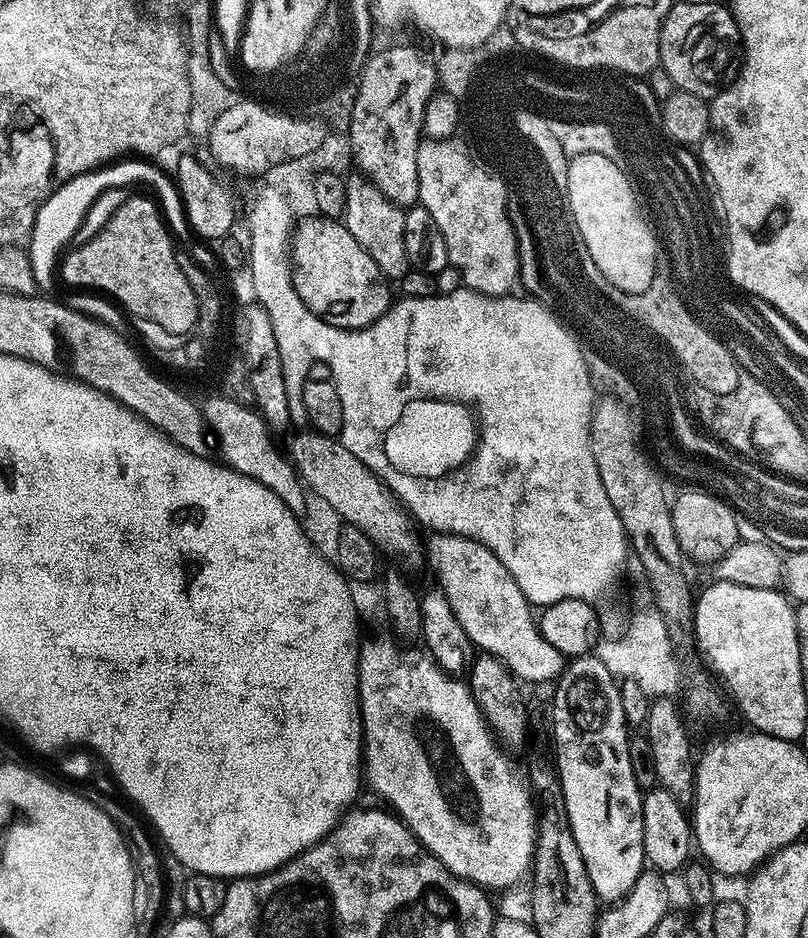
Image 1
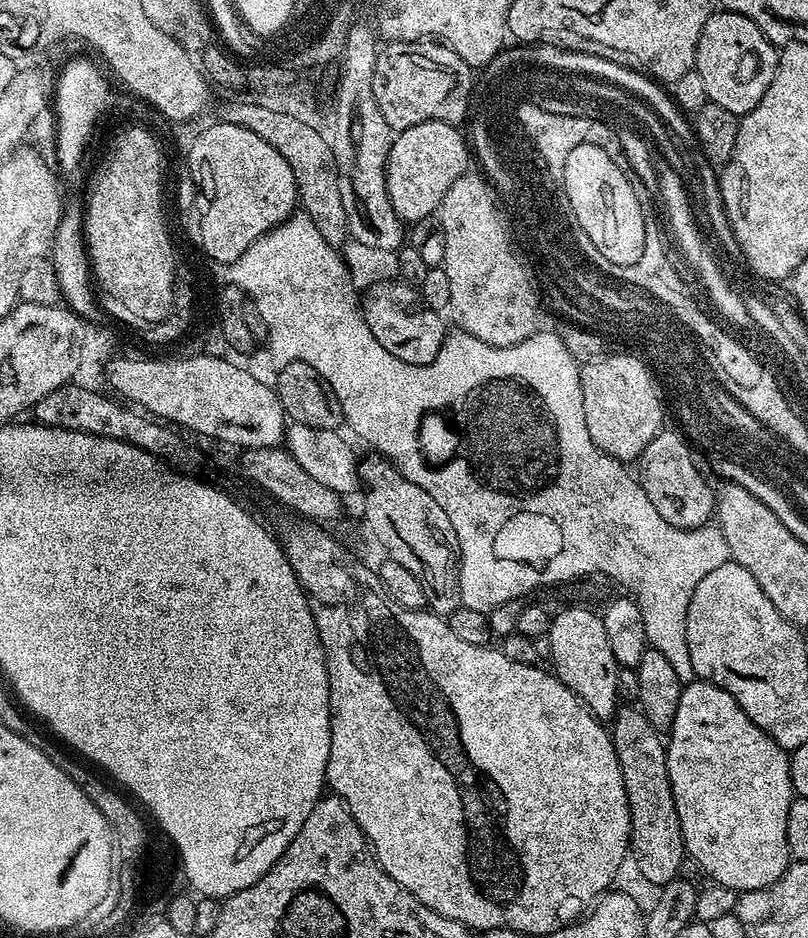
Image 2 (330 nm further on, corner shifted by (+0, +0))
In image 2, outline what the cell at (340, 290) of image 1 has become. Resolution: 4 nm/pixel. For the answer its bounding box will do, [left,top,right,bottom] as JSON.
[362,282,446,364]

